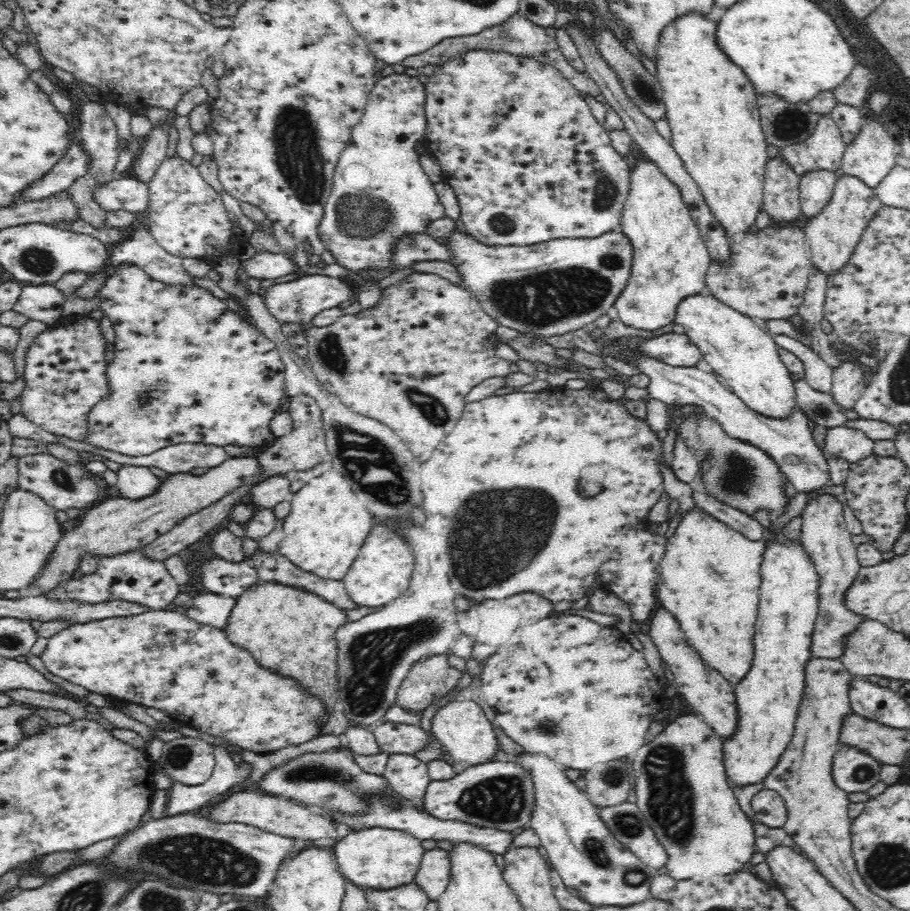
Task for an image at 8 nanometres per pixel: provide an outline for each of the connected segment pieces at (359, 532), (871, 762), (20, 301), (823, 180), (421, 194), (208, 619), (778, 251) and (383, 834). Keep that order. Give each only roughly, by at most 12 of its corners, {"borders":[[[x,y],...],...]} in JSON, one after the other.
{"borders":[[[336,470],[292,495],[278,552],[346,575],[374,516]],[[840,743],[832,778],[847,793],[880,780],[882,763]],[[51,283],[24,284],[11,310],[32,320],[62,318],[65,295]],[[828,170],[801,175],[801,214],[817,215],[837,180]],[[375,80],[321,196],[338,265],[390,270],[448,221],[420,166],[426,90]],[[193,593],[185,615],[223,630],[237,599]],[[803,229],[732,241],[704,277],[761,328],[790,320],[811,270]],[[365,827],[328,843],[356,886],[414,883],[422,843]]]}

